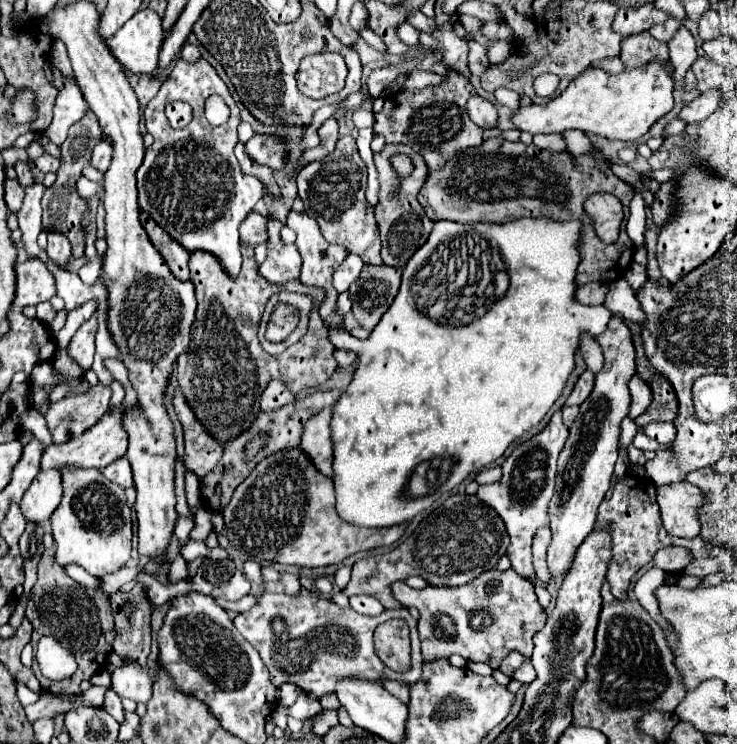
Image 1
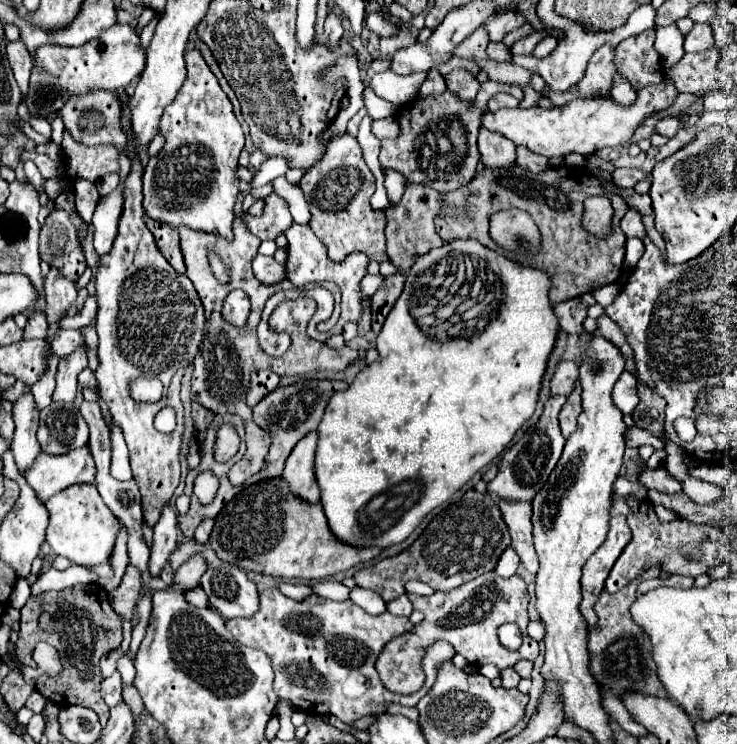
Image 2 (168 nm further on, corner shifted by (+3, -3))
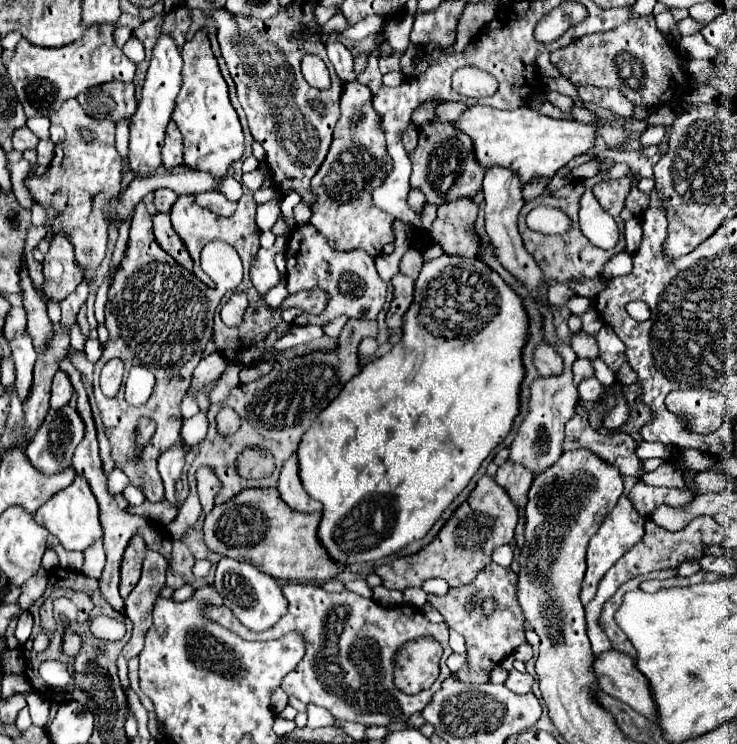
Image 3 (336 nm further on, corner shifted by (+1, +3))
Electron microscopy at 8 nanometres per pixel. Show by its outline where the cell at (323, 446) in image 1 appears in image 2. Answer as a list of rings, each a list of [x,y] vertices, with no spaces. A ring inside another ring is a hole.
[[[310,432],[294,446],[282,474],[282,478],[290,484],[290,490],[296,496],[306,498],[308,502],[316,502],[320,498],[320,488],[316,486],[316,474],[314,474],[316,438],[318,434]]]

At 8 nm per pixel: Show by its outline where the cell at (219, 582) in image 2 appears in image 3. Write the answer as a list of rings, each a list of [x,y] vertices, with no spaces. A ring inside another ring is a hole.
[[[222,558],[216,566],[214,586],[218,594],[224,598],[224,606],[228,606],[234,616],[254,632],[264,632],[272,628],[286,614],[286,598],[282,596],[282,586],[264,572],[258,572],[248,562],[238,562],[234,558]]]

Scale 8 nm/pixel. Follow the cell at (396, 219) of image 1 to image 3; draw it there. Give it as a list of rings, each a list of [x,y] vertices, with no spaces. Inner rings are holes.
[[[462,198],[446,202],[438,208],[438,216],[432,224],[432,232],[422,236],[424,244],[440,244],[448,254],[462,258],[480,256],[480,238],[476,236],[478,204]]]

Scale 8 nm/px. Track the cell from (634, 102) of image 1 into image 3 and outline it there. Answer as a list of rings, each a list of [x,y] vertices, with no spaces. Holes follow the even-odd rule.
[[[472,106],[462,112],[454,126],[472,138],[474,156],[486,170],[490,166],[510,168],[522,180],[522,186],[536,182],[538,178],[552,178],[574,156],[586,154],[594,146],[594,124],[582,124],[578,120],[554,120],[538,110],[498,110],[490,106]]]

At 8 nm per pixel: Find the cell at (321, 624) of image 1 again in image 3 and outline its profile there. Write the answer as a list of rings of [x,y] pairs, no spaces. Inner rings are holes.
[[[286,584],[282,590],[290,604],[288,614],[266,632],[248,630],[226,606],[206,606],[202,616],[222,624],[244,640],[274,640],[290,630],[302,632],[308,640],[308,652],[298,668],[282,680],[282,690],[286,694],[292,694],[306,704],[314,702],[316,706],[322,706],[338,720],[360,722],[364,726],[388,726],[392,722],[406,722],[412,714],[422,712],[434,692],[438,692],[442,682],[450,676],[446,666],[446,658],[452,654],[448,644],[448,626],[444,622],[428,622],[420,608],[408,604],[382,606],[358,596],[356,592],[344,590],[340,594],[332,594],[316,584]],[[426,636],[438,640],[444,648],[440,676],[432,688],[408,696],[394,686],[394,658],[406,642]]]

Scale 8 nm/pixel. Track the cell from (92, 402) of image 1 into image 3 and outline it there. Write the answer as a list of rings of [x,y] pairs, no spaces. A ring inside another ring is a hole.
[[[66,406],[66,408],[58,410],[58,412],[50,410],[46,420],[42,422],[38,432],[34,434],[34,438],[26,446],[26,456],[28,456],[30,464],[34,464],[34,468],[38,468],[42,474],[54,474],[54,472],[62,472],[62,470],[70,468],[74,450],[80,444],[82,434],[84,434],[82,430],[84,430],[84,422],[78,416],[76,408]]]

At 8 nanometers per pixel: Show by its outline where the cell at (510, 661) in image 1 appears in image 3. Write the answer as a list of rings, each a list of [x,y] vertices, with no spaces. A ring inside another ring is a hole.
[[[512,670],[506,680],[506,686],[516,694],[528,694],[528,692],[532,692],[532,682],[534,682],[534,678],[530,674]]]

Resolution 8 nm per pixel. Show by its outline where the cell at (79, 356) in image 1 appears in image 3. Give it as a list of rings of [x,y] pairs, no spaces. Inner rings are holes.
[[[56,372],[54,374],[52,392],[50,394],[52,394],[50,408],[54,408],[54,410],[60,410],[60,408],[64,408],[70,402],[74,390],[72,390],[72,384],[70,384],[70,378],[68,378],[66,372]]]

